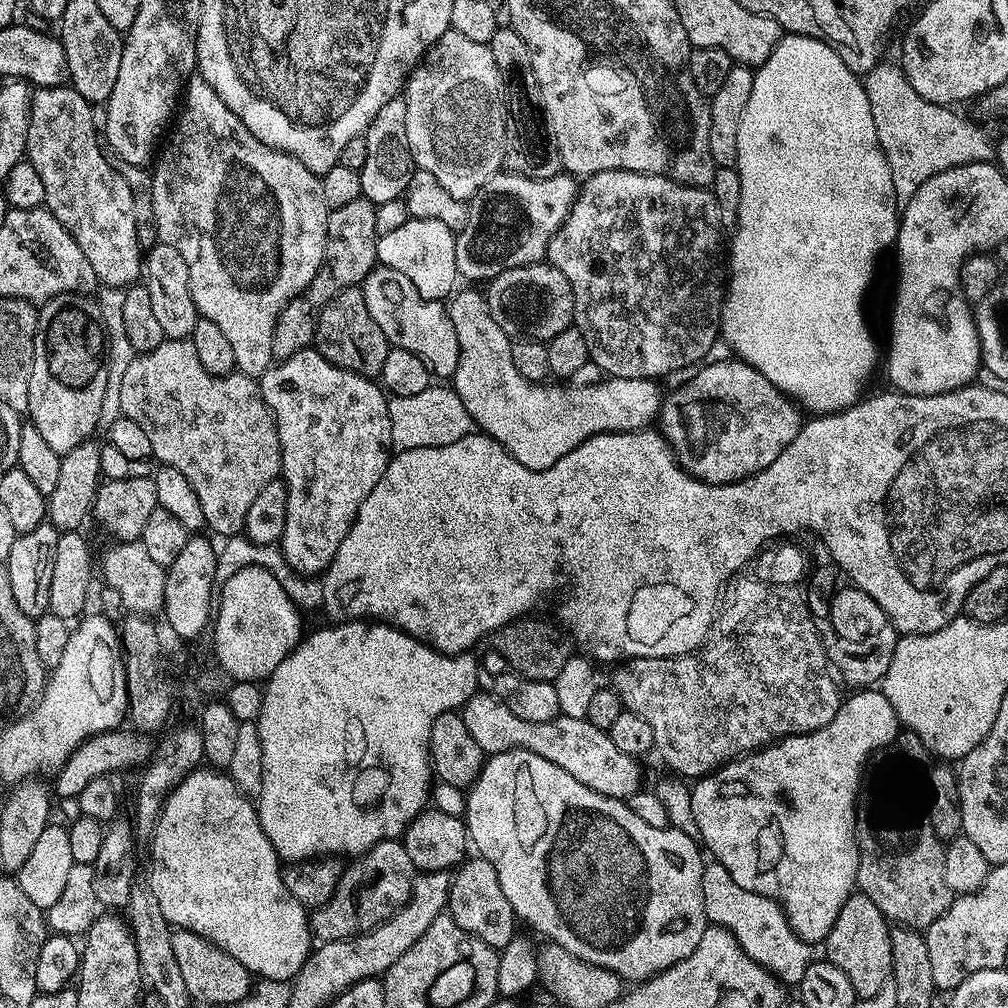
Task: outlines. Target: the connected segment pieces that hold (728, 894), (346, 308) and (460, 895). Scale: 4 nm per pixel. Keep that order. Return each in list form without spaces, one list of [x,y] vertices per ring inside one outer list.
[[[713,860],[704,868],[703,898],[709,923],[731,933],[747,956],[771,972],[781,983],[799,985],[814,955],[810,950],[811,945],[790,926],[780,904],[764,895],[743,889],[721,863]]]
[[[363,287],[342,290],[334,300],[320,309],[314,347],[322,354],[322,358],[326,358],[334,366],[356,372],[360,376],[379,377],[382,366],[386,366],[386,354],[390,345],[378,322],[370,318]]]
[[[479,858],[465,859],[455,869],[446,912],[459,928],[466,930],[466,934],[497,950],[505,948],[518,935],[516,911],[510,902],[506,902],[506,894],[502,894],[502,885],[498,882],[498,874],[494,874],[494,866]]]

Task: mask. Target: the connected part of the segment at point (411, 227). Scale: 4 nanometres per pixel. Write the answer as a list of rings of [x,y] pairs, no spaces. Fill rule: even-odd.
[[[410,218],[398,226],[398,230],[390,230],[390,234],[379,237],[376,259],[383,267],[406,274],[406,278],[414,282],[414,290],[427,300],[447,301],[457,287],[456,232],[434,218]]]

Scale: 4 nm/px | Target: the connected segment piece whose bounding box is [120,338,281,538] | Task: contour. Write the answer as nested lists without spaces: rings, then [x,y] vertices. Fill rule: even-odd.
[[[165,338],[158,346],[154,346],[154,350],[133,355],[130,366],[126,366],[126,375],[122,377],[120,411],[134,422],[138,422],[138,426],[142,426],[142,430],[146,430],[146,434],[150,437],[153,457],[163,467],[178,470],[178,474],[183,474],[186,482],[190,482],[190,486],[194,486],[194,494],[198,494],[198,502],[202,505],[205,525],[209,529],[212,527],[220,535],[220,538],[241,535],[246,522],[246,514],[249,513],[250,506],[254,503],[254,498],[258,498],[258,494],[261,493],[262,489],[270,486],[270,482],[281,475],[280,443],[278,442],[276,420],[262,398],[259,383],[253,377],[246,376],[239,370],[229,372],[226,376],[215,376],[208,372],[206,366],[202,366],[202,362],[198,360],[198,350],[194,350],[191,339],[169,340]]]

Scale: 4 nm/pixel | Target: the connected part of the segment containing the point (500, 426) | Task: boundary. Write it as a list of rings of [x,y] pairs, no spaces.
[[[459,292],[447,305],[460,347],[451,387],[462,398],[473,425],[498,441],[522,466],[549,468],[598,432],[639,432],[659,417],[662,394],[655,379],[613,376],[605,379],[605,384],[543,392],[539,383],[518,374],[512,357],[513,341],[492,317],[485,293]]]

